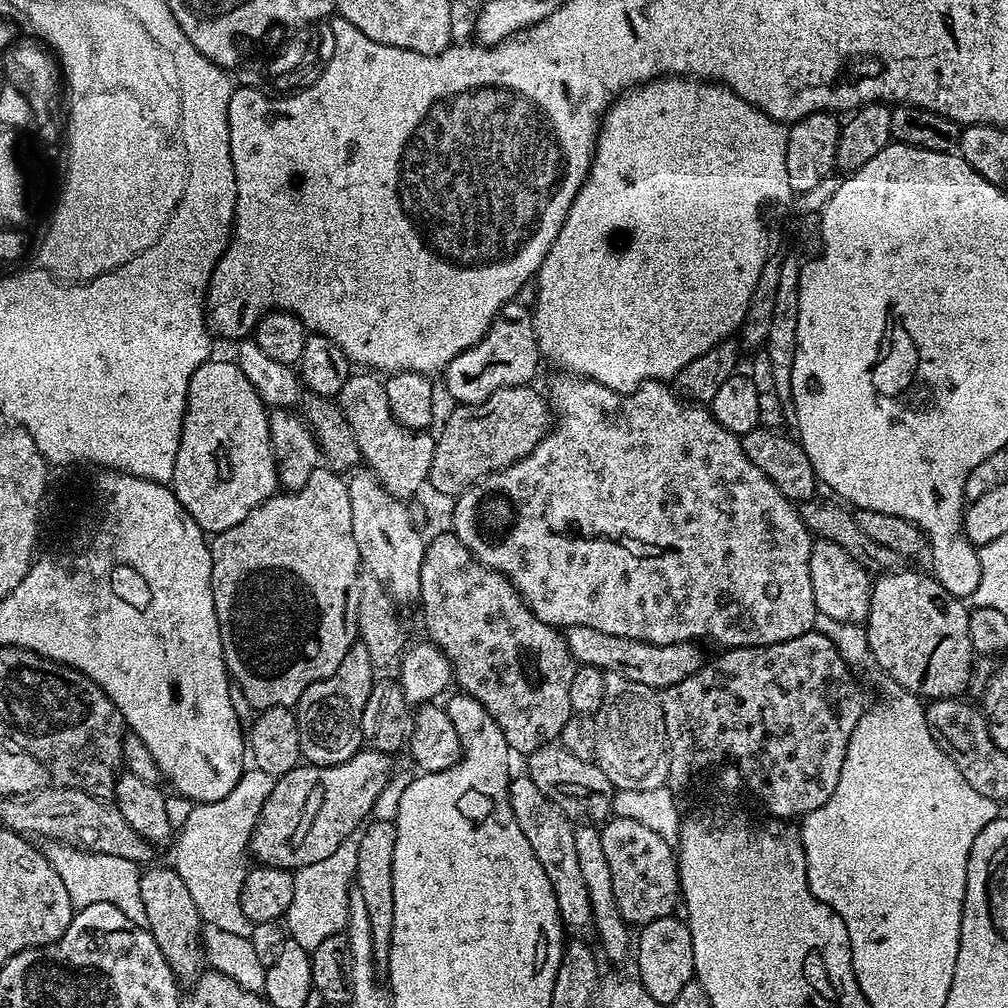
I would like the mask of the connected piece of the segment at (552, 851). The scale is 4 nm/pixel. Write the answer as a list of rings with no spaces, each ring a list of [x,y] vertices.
[[[526,774],[513,775],[508,793],[512,817],[518,822],[522,834],[526,834],[526,842],[530,842],[530,850],[534,850],[538,862],[542,862],[546,878],[550,878],[550,886],[558,902],[560,921],[569,933],[584,934],[580,932],[592,928],[592,911],[590,894],[586,894],[586,882],[582,882],[582,870],[578,870],[578,853],[574,850],[576,828],[573,821],[550,798],[546,798]]]

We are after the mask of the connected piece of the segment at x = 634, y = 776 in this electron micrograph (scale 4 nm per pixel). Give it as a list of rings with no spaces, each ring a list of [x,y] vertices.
[[[604,672],[606,694],[598,716],[598,746],[594,763],[610,778],[616,790],[654,790],[668,784],[668,735],[657,689],[630,682],[622,674]]]

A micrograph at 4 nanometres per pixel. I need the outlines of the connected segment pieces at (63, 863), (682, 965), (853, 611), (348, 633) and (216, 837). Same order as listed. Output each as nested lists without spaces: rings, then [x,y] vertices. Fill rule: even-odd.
[[[67,842],[45,843],[42,851],[50,866],[54,866],[58,878],[62,878],[62,883],[66,885],[66,894],[70,894],[73,909],[94,906],[94,902],[110,902],[110,906],[118,906],[118,910],[122,910],[130,922],[146,925],[146,910],[142,906],[140,889],[141,869],[137,861],[114,858],[114,854],[87,852]]]
[[[679,915],[658,918],[654,922],[643,925],[634,940],[634,960],[640,984],[662,1006],[671,1006],[674,998],[686,987],[686,982],[693,980],[696,974],[694,966],[694,942],[690,938],[690,930]]]
[[[817,539],[810,554],[810,586],[814,586],[814,602],[819,615],[838,622],[863,625],[870,610],[873,577],[842,546],[829,540]]]
[[[327,466],[318,467],[314,470],[314,474],[310,474],[310,478],[306,481],[306,486],[302,486],[302,490],[274,494],[269,500],[264,500],[257,508],[250,510],[250,514],[246,514],[246,518],[242,518],[242,522],[238,522],[238,526],[230,526],[230,530],[222,530],[221,532],[215,533],[211,537],[210,547],[212,549],[212,593],[214,594],[214,610],[218,614],[218,634],[222,642],[222,654],[224,655],[224,664],[228,668],[229,677],[242,688],[242,692],[246,694],[247,701],[256,710],[266,708],[292,708],[299,704],[302,698],[302,690],[306,690],[306,686],[310,686],[322,678],[330,678],[330,674],[334,674],[334,670],[338,670],[338,665],[342,662],[342,658],[346,658],[346,650],[350,650],[350,646],[357,643],[358,640],[356,623],[358,622],[358,590],[360,589],[362,565],[360,555],[358,554],[358,542],[354,542],[354,526],[350,522],[350,494],[348,493],[347,479],[341,473],[333,472]]]
[[[255,766],[249,767],[230,794],[226,794],[226,798],[211,800],[209,804],[193,805],[181,830],[179,827],[174,845],[180,853],[176,856],[174,867],[178,878],[186,882],[186,890],[190,890],[190,898],[194,898],[194,906],[198,906],[198,914],[205,925],[251,937],[252,923],[246,914],[242,914],[240,901],[246,871],[244,856],[246,860],[258,814],[262,814],[262,806],[266,798],[270,798],[276,781],[274,776],[265,771]]]

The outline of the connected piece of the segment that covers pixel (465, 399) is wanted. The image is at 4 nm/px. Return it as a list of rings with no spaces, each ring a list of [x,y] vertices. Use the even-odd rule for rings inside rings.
[[[513,302],[502,306],[500,315],[488,327],[484,337],[474,346],[462,350],[462,354],[455,356],[444,368],[442,373],[444,388],[456,399],[455,403],[457,405],[477,404],[486,398],[490,398],[490,394],[494,394],[503,388],[528,386],[533,383],[532,379],[536,376],[536,367],[542,364],[542,353],[540,343],[536,340],[536,331],[532,321],[532,308],[529,305],[526,306],[520,303]]]

